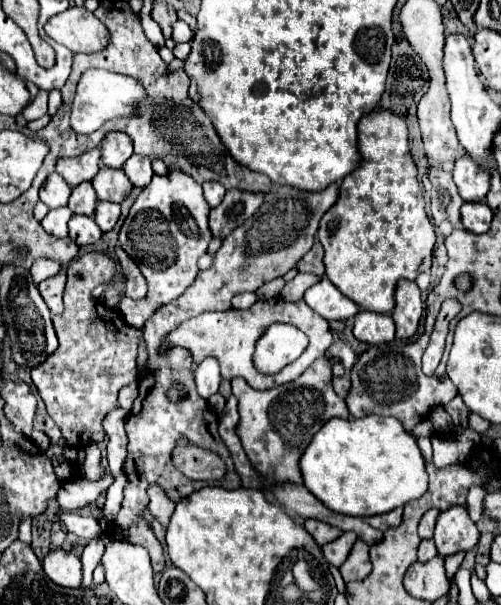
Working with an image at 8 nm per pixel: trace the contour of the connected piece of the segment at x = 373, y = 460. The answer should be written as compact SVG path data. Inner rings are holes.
M394 417L330 419L310 441L300 461L304 485L328 509L342 515L382 515L426 493L426 461L416 439Z

